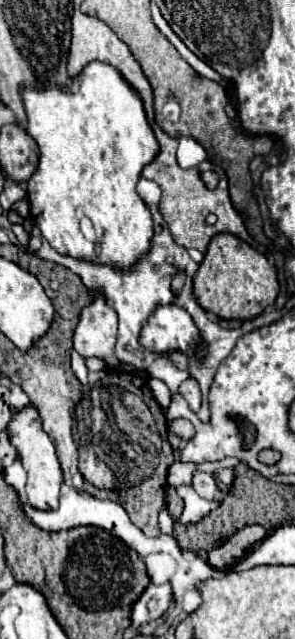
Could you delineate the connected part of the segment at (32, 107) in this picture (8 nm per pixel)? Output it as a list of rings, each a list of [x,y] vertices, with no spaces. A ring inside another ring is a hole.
[[[90,63],[82,75],[72,81],[68,93],[58,87],[22,89],[24,107],[28,115],[26,131],[40,149],[40,163],[28,181],[30,215],[42,231],[42,237],[60,255],[70,255],[78,261],[92,261],[96,265],[110,265],[118,271],[130,271],[142,255],[152,247],[154,227],[152,215],[136,193],[136,183],[144,165],[158,155],[158,141],[146,121],[146,113],[138,93],[122,79],[122,75],[108,63]],[[88,217],[98,235],[98,245],[90,243],[80,231],[80,219]]]

